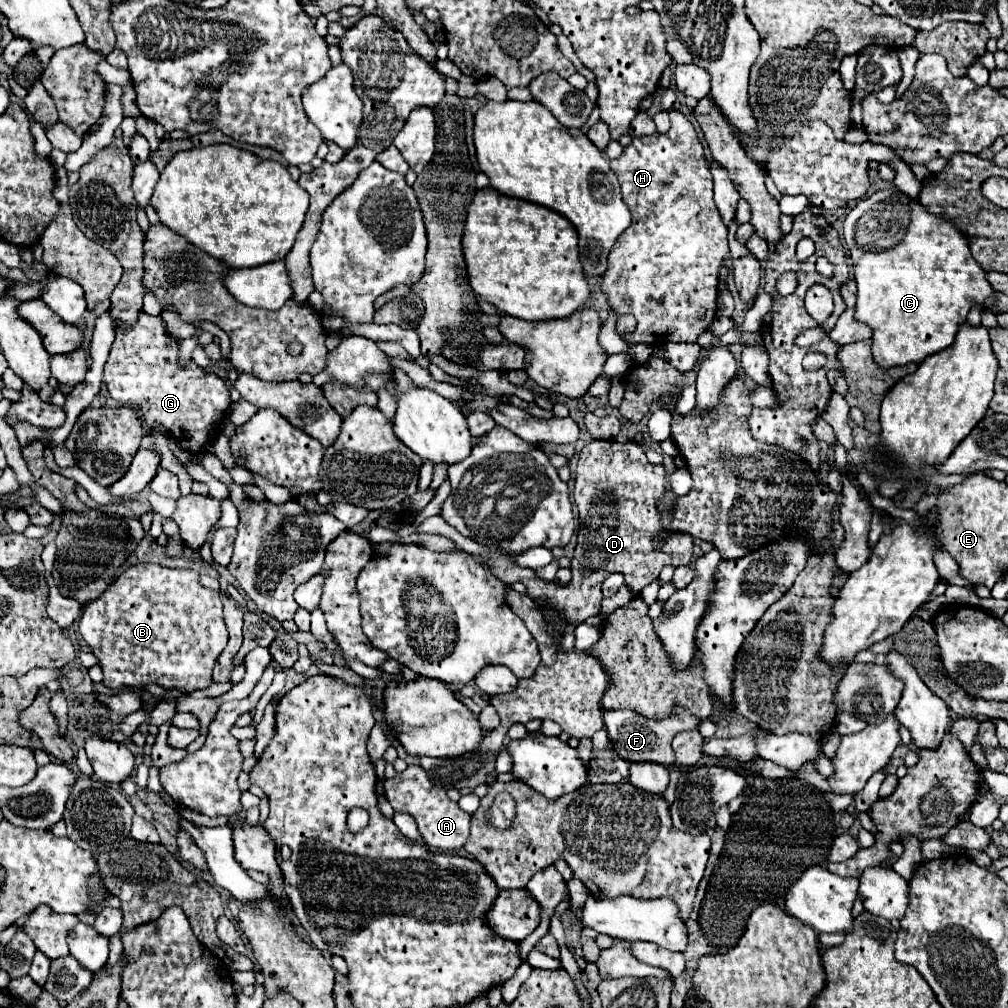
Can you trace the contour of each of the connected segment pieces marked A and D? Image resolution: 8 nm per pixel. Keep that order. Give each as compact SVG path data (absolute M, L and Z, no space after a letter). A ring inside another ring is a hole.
M409 766L405 772L387 780L385 796L397 812L407 812L417 820L419 832L423 834L427 846L439 848L441 852L447 852L447 854L457 854L465 846L469 838L471 814L463 812L457 802L449 800L445 790L435 786L421 766Z
M593 440L581 450L575 470L573 496L579 508L579 530L587 530L587 540L581 540L575 548L571 566L573 580L561 586L553 580L543 580L531 568L515 566L501 556L483 554L477 558L485 560L491 570L495 570L495 576L503 578L503 582L523 582L533 602L557 610L563 620L573 624L585 622L589 616L599 614L603 600L601 584L609 574L623 574L624 583L636 597L651 580L659 576L665 565L683 566L691 562L693 538L687 538L685 533L668 533L661 522L661 510L657 502L665 496L667 476L669 472L665 466L651 464L641 446L635 442L621 444L615 440ZM657 538L663 538L662 550L653 546Z

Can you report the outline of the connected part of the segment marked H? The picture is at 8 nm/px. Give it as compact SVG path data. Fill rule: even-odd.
M669 110L669 118L669 132L633 138L623 154L611 160L611 170L617 174L623 202L629 206L633 222L611 248L607 270L601 276L601 290L611 310L617 316L633 314L637 320L629 342L647 342L653 346L663 342L697 342L697 336L711 328L717 316L719 268L723 256L729 252L727 226L713 200L713 178L703 144L683 112Z

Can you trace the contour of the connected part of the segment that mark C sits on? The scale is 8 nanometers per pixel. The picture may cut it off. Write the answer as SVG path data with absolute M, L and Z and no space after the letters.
M881 188L881 190L875 190L871 196L857 200L857 204L845 216L843 238L847 242L849 256L853 260L853 274L855 274L855 282L857 282L857 306L855 306L857 312L855 312L855 318L865 322L865 324L871 324L871 328L873 328L873 358L875 358L875 362L879 362L879 366L901 366L901 364L909 364L909 362L923 362L927 356L947 348L953 342L953 336L957 334L959 326L967 320L969 310L973 306L985 306L985 300L993 294L993 286L987 280L987 272L971 256L967 234L963 234L953 224L953 220L941 218L939 214L931 214L919 200L911 200L911 198L895 200L895 188Z

